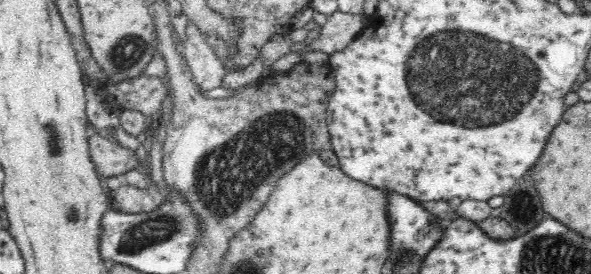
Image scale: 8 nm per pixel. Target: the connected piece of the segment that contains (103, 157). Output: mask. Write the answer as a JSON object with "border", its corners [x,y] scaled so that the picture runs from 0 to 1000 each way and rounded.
{"border":[[[164,478],[151,500],[151,555],[164,606],[164,624],[181,646],[205,650],[215,624],[232,609],[235,573],[225,540],[208,536],[183,496]]]}

